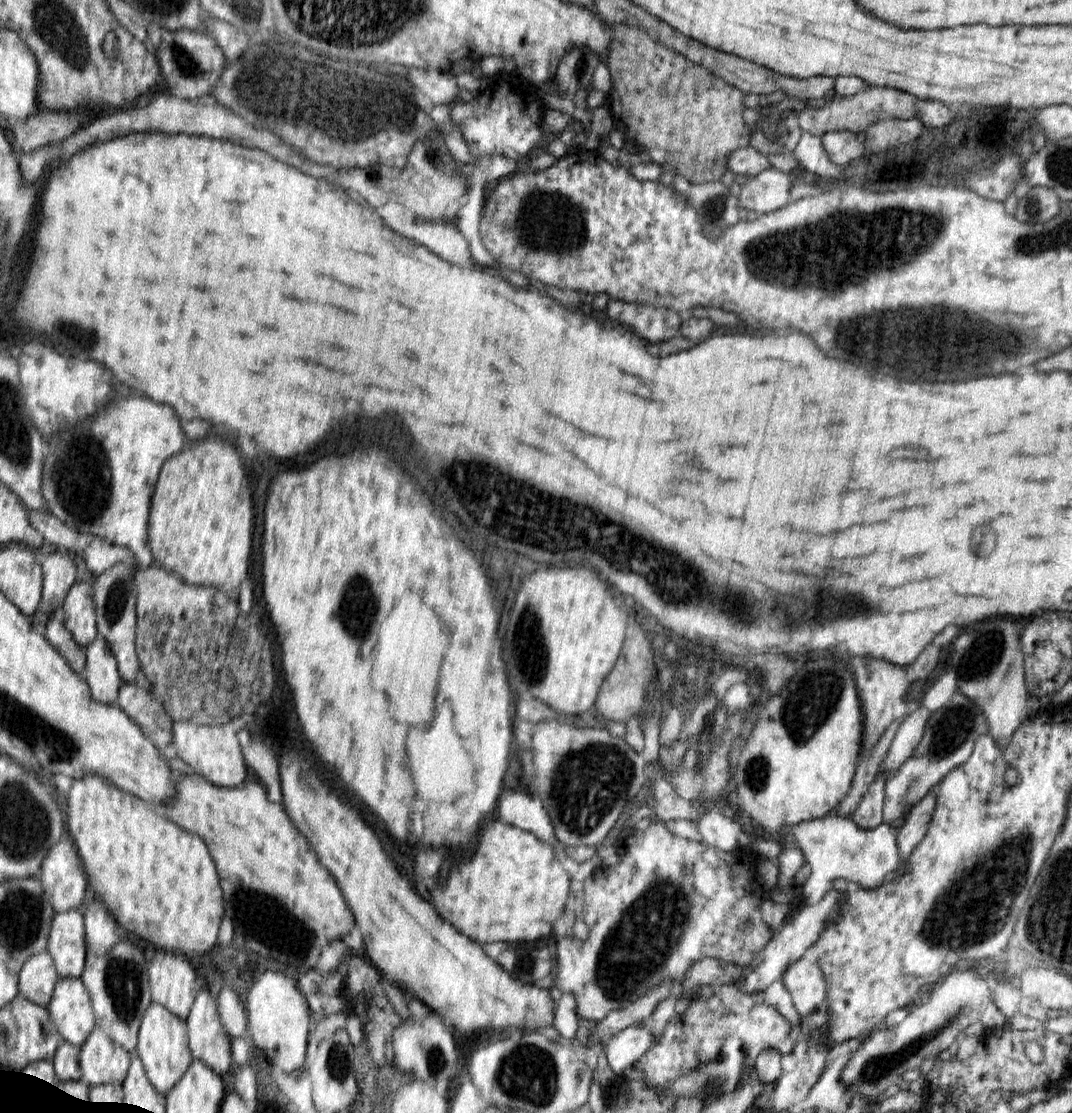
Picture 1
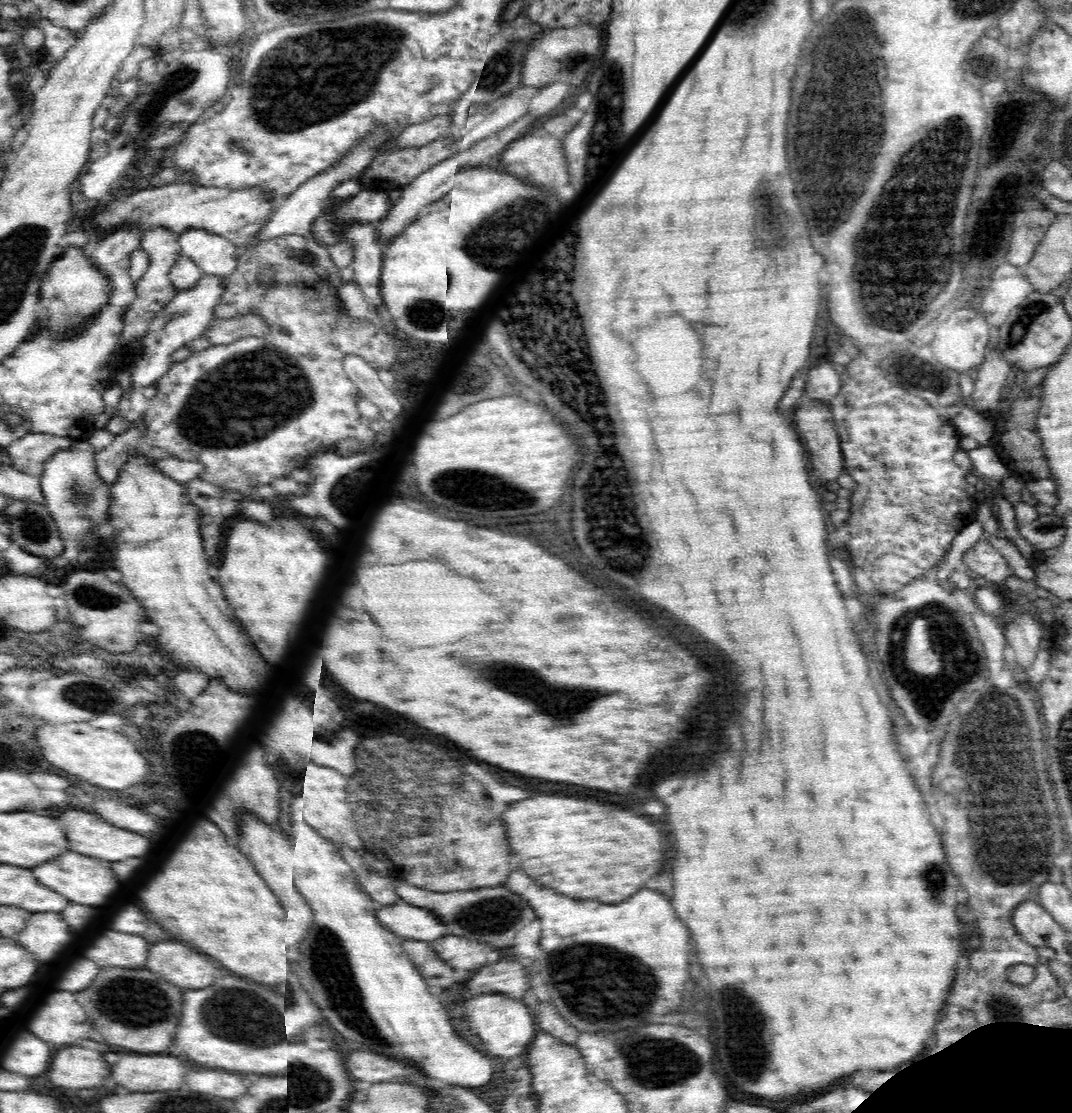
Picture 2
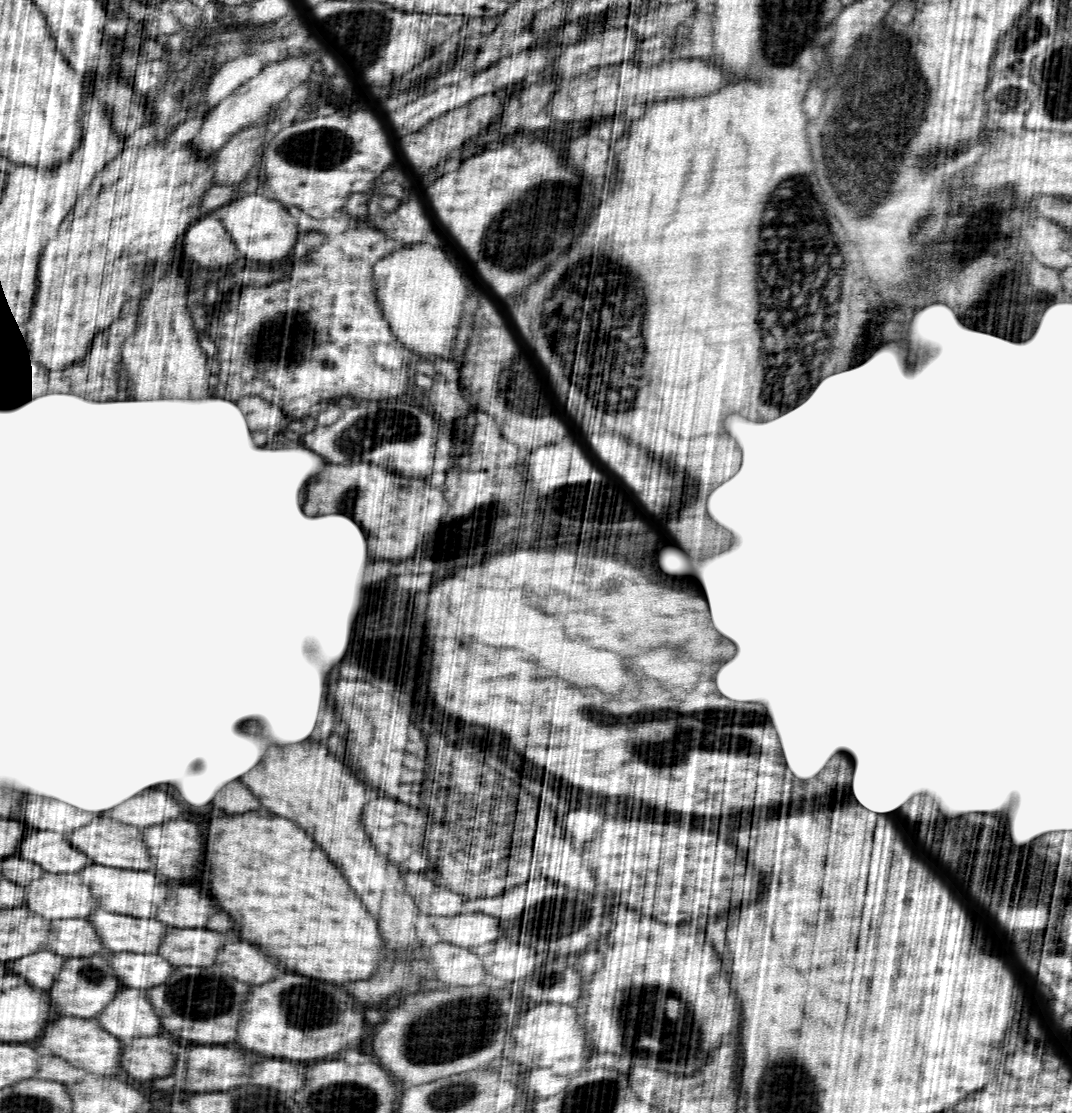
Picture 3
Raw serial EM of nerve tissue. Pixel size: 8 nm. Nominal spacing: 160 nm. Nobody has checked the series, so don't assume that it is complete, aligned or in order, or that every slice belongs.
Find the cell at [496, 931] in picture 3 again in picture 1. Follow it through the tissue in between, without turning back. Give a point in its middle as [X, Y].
[101, 664]

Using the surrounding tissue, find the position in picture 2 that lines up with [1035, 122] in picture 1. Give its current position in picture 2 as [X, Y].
[1068, 71]

